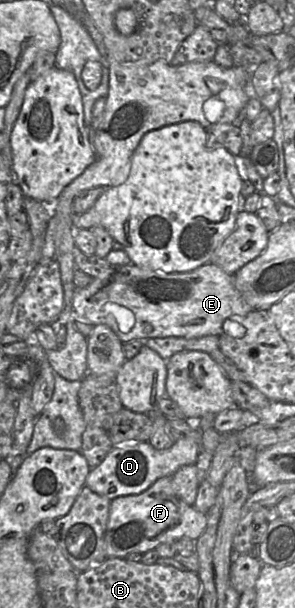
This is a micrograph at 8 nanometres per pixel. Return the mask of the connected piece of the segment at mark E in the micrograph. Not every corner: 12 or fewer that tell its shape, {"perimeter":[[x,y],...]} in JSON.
{"perimeter":[[214,263],[113,266],[74,316],[123,343],[220,336],[253,310]]}

